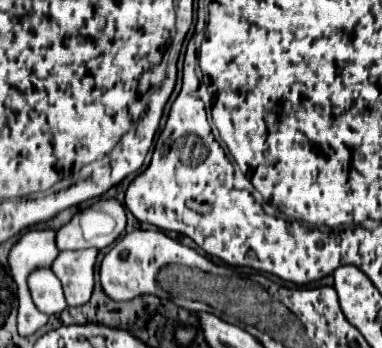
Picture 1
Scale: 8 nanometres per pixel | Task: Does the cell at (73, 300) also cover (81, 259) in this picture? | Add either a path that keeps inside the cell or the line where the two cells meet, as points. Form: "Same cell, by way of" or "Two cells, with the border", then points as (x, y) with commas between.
Same cell, by way of (83, 281)

